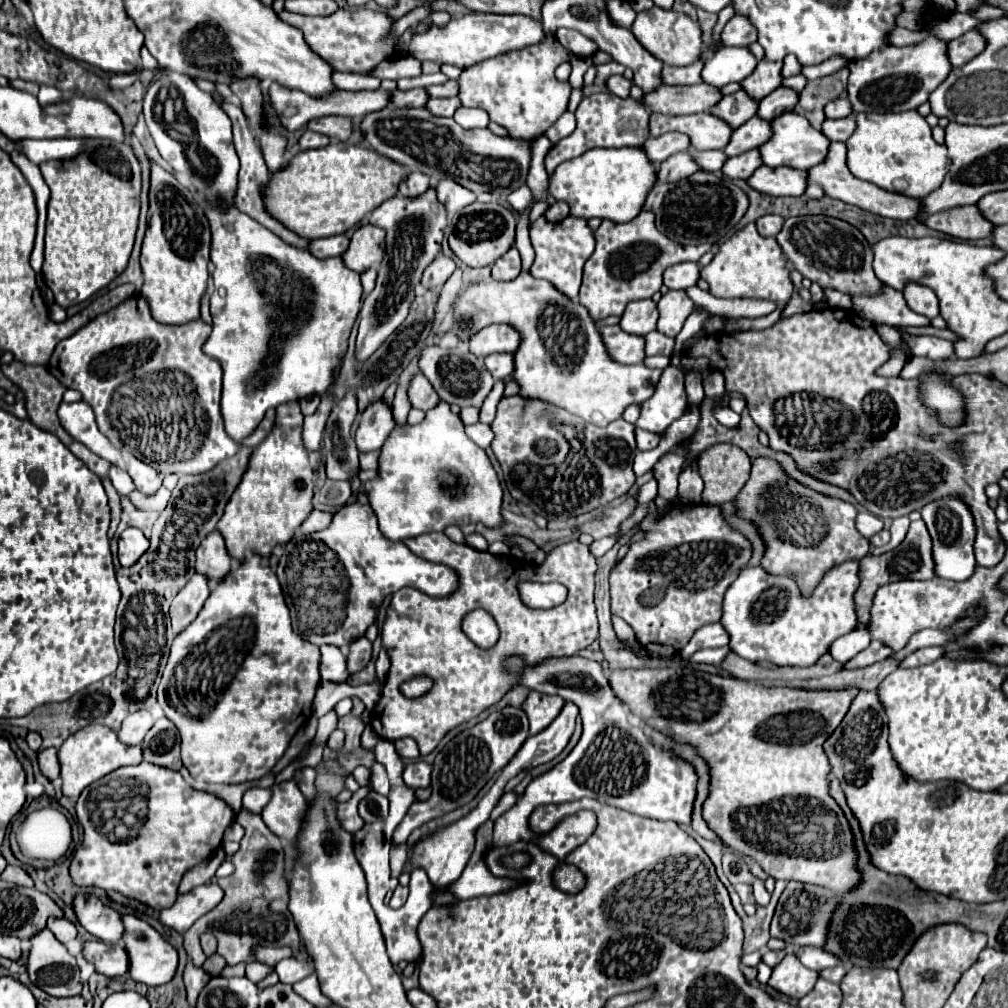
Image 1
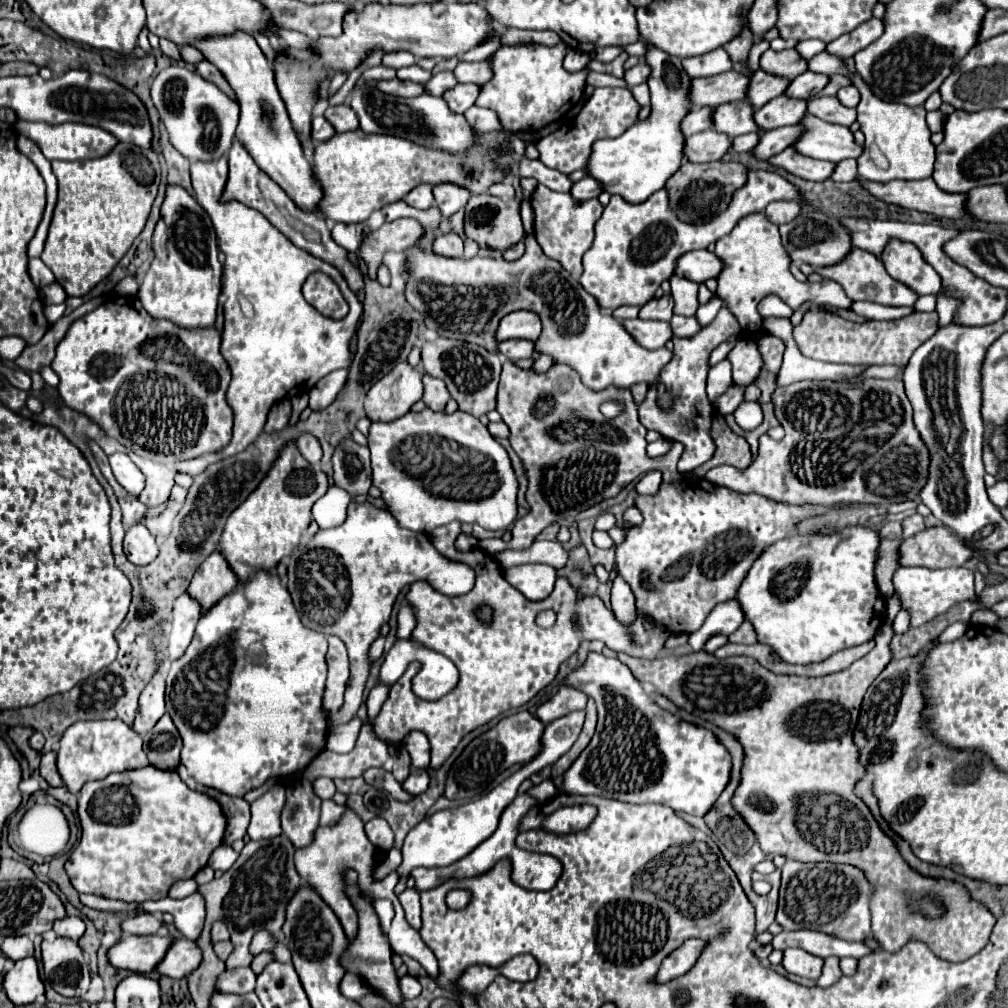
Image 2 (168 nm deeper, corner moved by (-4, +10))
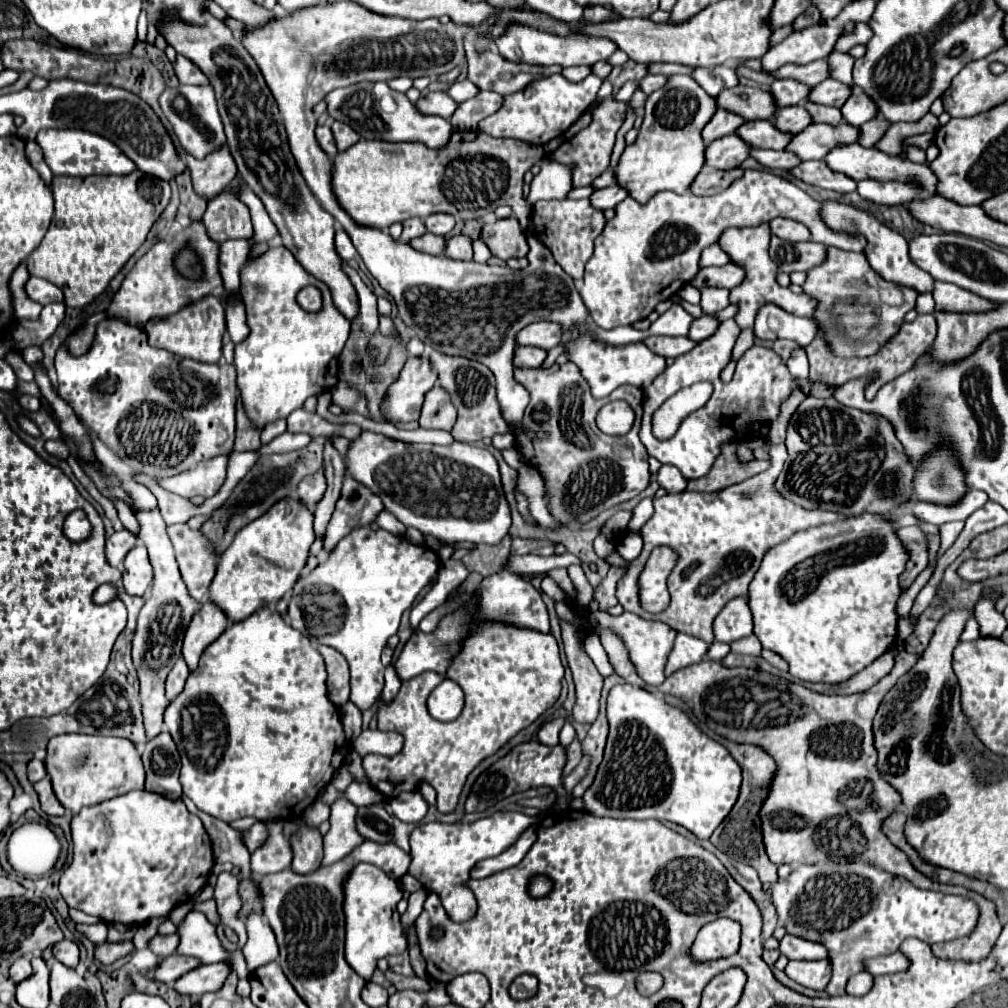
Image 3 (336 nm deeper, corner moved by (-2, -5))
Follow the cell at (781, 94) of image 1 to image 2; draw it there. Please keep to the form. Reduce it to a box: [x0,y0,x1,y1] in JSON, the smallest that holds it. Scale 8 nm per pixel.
[786,72,828,100]

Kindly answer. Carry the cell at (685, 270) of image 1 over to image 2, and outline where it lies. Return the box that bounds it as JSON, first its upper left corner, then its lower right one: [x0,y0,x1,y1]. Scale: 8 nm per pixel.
[674,250,722,282]

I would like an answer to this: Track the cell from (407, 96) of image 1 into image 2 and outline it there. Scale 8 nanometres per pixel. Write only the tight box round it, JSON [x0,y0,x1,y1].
[426,72,456,96]

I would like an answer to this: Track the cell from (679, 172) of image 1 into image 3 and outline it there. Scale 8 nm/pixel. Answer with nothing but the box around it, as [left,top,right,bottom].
[706,133,752,169]

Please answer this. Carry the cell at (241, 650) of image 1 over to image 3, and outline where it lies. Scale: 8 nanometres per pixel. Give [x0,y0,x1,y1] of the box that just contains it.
[164,607,350,823]

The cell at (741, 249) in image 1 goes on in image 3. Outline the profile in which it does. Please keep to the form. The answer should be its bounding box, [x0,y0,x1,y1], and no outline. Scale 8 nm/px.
[718,223,816,329]

